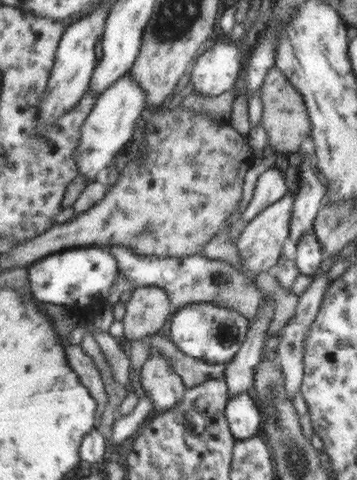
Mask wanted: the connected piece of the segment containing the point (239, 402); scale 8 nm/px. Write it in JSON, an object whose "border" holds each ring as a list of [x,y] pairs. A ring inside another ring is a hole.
{"border":[[[248,391],[230,397],[225,412],[237,440],[255,437],[263,429],[263,412],[257,408],[255,395]]]}

